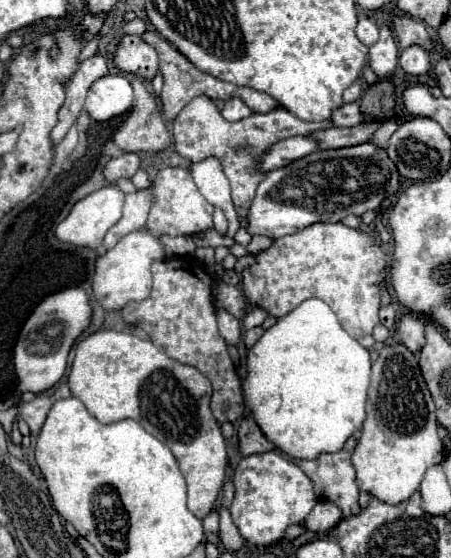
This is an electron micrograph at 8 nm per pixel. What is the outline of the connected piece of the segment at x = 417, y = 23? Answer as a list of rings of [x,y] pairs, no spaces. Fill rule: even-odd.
[[[397,17],[393,23],[393,31],[399,39],[399,47],[407,49],[409,45],[421,45],[427,53],[433,49],[433,39],[421,19],[413,17]]]

